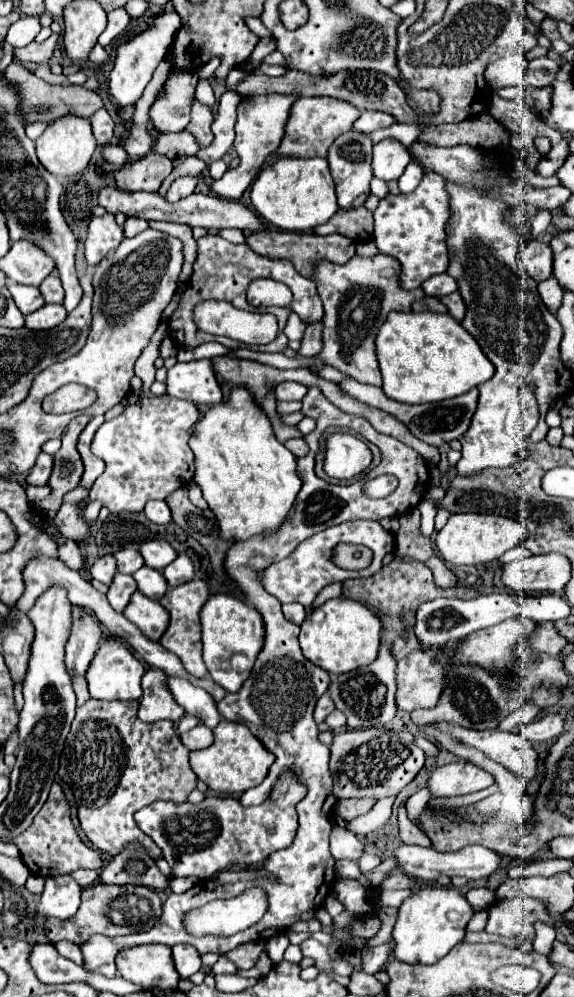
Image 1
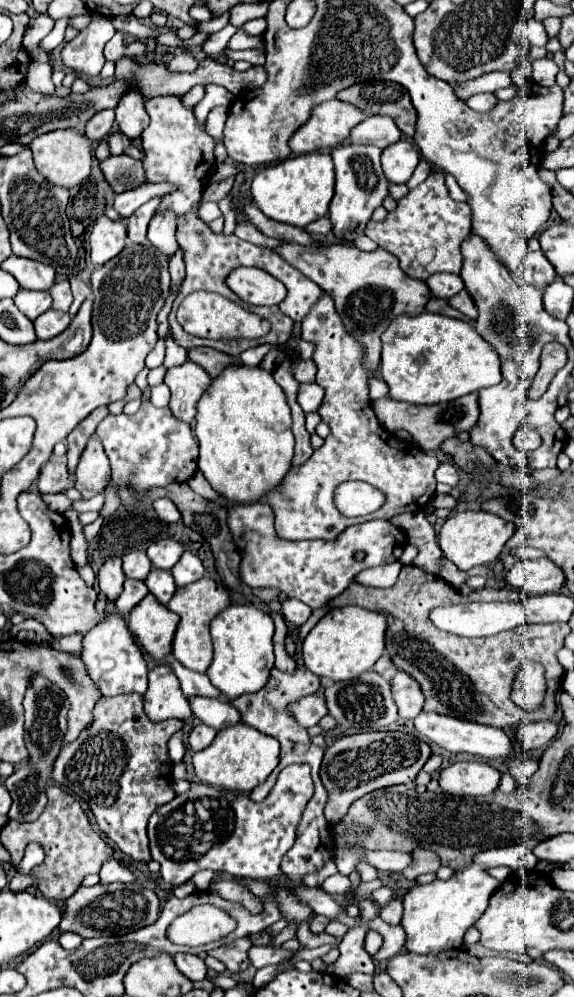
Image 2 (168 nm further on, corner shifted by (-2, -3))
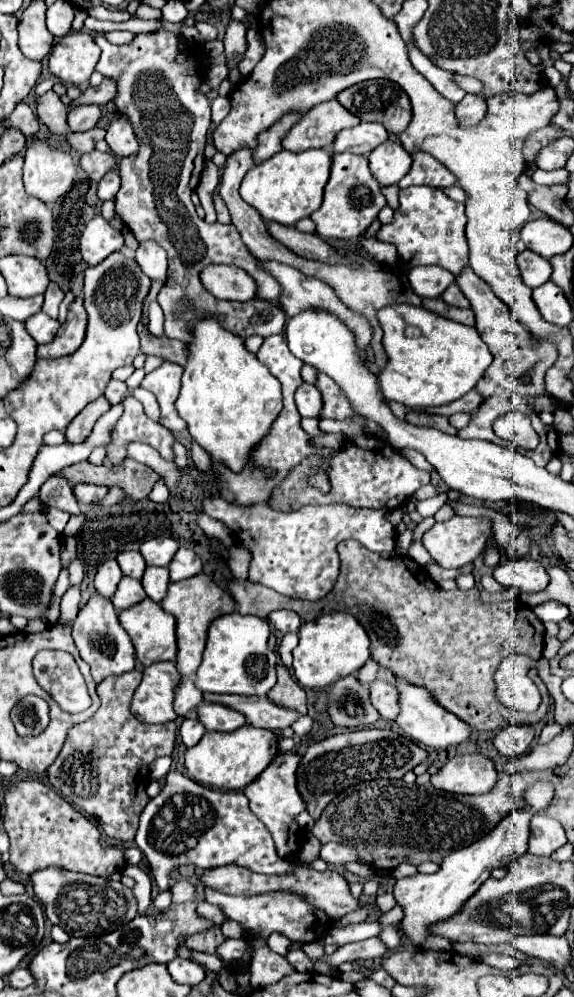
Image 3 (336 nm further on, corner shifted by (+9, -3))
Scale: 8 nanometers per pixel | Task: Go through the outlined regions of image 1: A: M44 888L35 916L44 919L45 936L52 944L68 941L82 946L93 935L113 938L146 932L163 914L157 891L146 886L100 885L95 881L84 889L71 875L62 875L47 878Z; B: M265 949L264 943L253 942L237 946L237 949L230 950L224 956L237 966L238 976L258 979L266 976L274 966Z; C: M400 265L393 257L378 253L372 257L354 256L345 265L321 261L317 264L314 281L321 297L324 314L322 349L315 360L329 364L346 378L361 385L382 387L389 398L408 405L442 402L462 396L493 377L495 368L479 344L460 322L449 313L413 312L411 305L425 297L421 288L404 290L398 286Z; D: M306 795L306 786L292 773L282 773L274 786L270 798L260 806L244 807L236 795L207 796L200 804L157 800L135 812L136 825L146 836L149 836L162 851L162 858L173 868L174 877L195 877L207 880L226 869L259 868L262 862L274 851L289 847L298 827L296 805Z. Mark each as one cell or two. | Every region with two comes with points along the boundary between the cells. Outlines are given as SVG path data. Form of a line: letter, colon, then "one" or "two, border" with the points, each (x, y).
A: two, border (84, 889), (80, 903), (72, 915), (64, 919), (57, 916), (48, 916), (44, 919)
B: two, border (264, 950), (254, 965), (246, 969), (238, 969)
C: two, border (410, 311), (392, 310), (378, 327), (374, 338), (374, 349), (382, 386)
D: one

